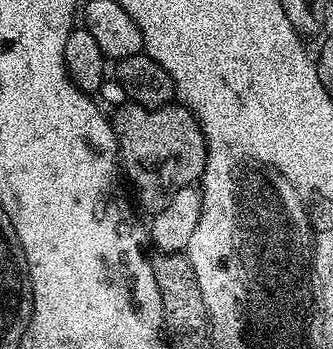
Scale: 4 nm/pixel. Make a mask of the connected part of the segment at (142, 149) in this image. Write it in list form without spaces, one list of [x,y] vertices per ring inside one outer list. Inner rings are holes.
[[[124,102],[116,113],[111,113],[110,119],[116,135],[116,146],[120,153],[123,175],[136,187],[136,196],[148,214],[165,210],[178,190],[195,185],[199,181],[206,166],[208,147],[204,141],[200,124],[189,108],[176,102],[163,108],[144,108],[140,104]]]

